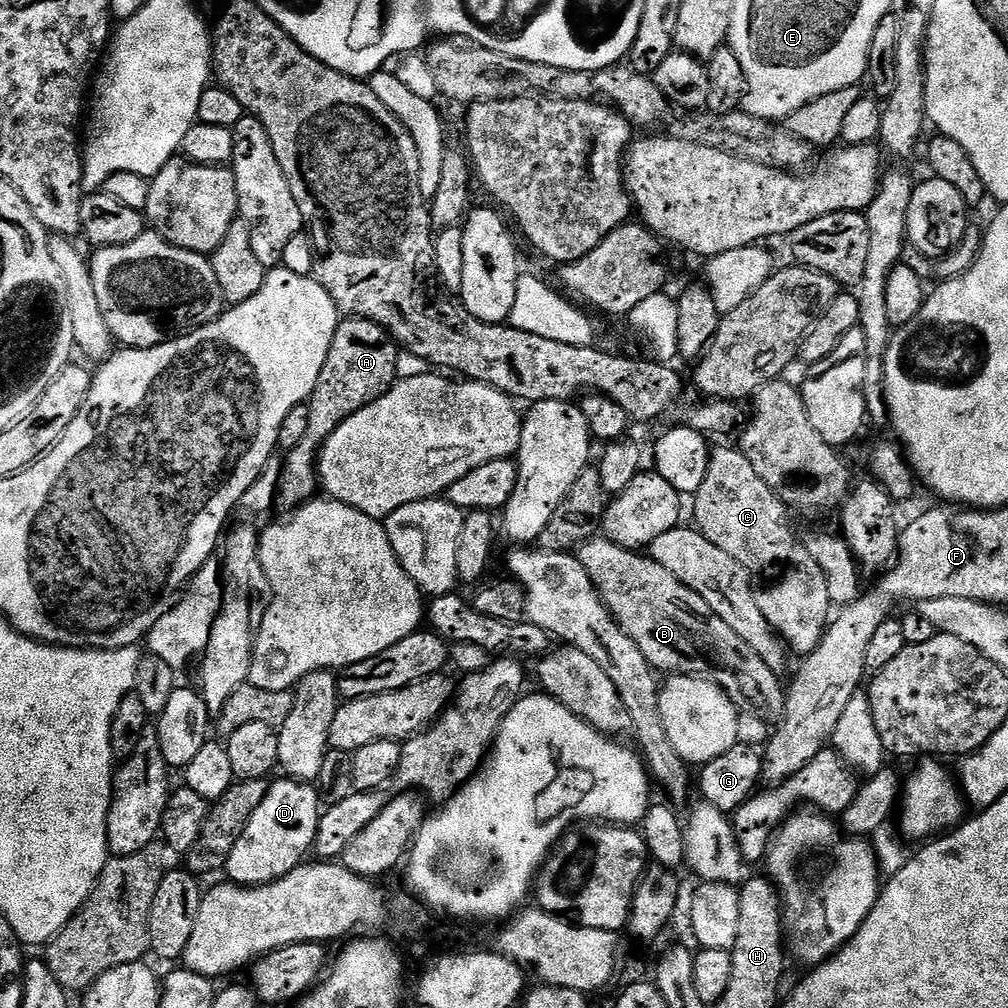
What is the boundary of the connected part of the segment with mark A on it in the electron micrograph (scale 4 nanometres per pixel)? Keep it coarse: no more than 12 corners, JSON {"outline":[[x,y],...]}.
{"outline":[[341,319],[287,449],[277,509],[318,492],[320,447],[396,383],[398,345],[373,320]]}

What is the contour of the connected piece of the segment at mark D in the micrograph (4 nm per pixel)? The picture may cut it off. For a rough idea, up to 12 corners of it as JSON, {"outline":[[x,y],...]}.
{"outline":[[303,780],[269,783],[230,850],[245,888],[305,863],[322,815]]}

